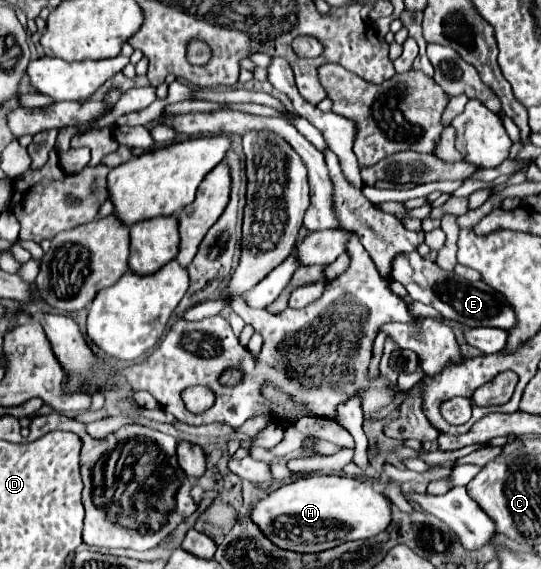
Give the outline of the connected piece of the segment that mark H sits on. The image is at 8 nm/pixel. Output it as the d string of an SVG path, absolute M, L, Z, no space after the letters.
M310 475L268 493L252 507L250 519L276 547L298 553L318 553L384 531L390 523L390 501L360 479L344 475Z

